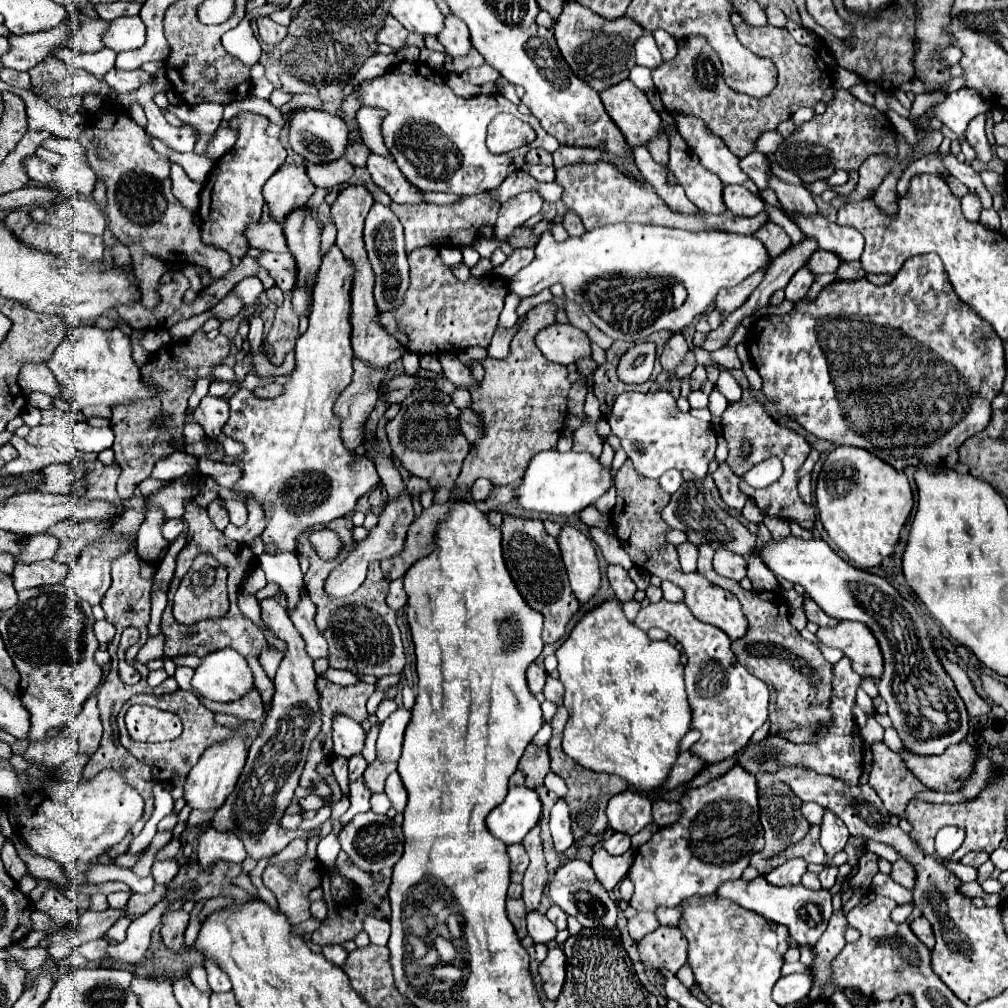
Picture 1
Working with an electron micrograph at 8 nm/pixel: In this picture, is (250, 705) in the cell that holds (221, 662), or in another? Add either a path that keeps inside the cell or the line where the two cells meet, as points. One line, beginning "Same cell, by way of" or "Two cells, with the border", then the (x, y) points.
Two cells, with the border (200, 697), (205, 697), (215, 702), (229, 703), (240, 700), (242, 697), (245, 697), (247, 694), (249, 694), (249, 692), (252, 692), (255, 689)

